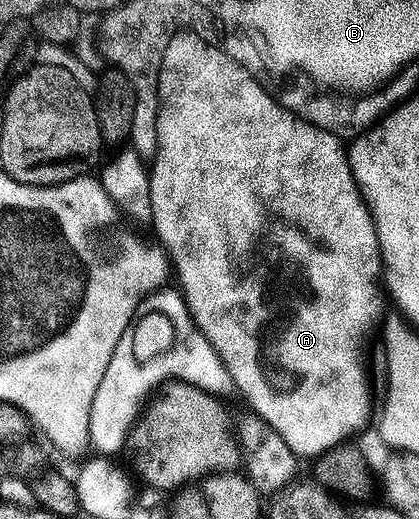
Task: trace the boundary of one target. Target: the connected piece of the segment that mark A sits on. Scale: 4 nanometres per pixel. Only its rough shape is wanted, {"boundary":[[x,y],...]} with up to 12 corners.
{"boundary":[[184,28],[151,221],[308,460],[371,418],[379,241],[344,143]]}

